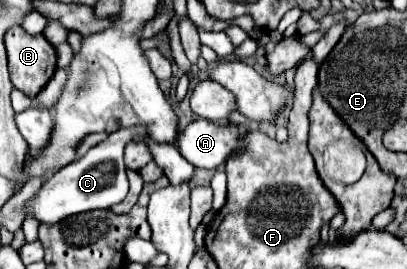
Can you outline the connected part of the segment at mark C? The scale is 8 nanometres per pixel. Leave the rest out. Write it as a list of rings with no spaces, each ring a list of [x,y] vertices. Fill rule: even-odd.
[[[128,127],[116,133],[110,133],[102,143],[92,147],[82,159],[72,161],[70,165],[62,167],[48,183],[42,185],[38,195],[28,201],[26,215],[32,213],[40,223],[58,223],[64,217],[92,211],[92,209],[110,209],[112,205],[120,203],[128,193],[128,177],[126,165],[122,161],[124,145],[134,139],[134,135],[146,135],[144,127]]]

